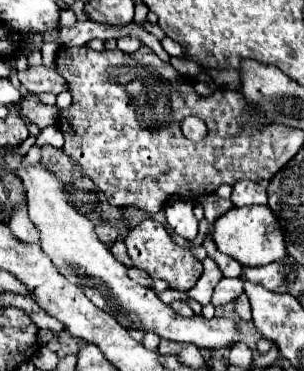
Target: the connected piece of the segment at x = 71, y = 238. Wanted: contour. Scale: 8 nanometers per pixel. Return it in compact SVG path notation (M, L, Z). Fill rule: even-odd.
M22 161L16 173L26 189L30 219L40 229L40 247L46 251L46 255L52 259L58 271L70 275L72 283L82 285L82 289L96 307L102 307L102 311L114 315L126 329L154 331L164 339L192 343L198 349L216 351L222 347L232 347L236 343L240 331L234 319L230 317L206 319L202 315L182 317L170 305L162 303L152 289L132 281L126 275L126 267L96 237L94 225L66 201L62 183L58 183L58 179L50 175L50 171L46 171L40 163L28 167Z

